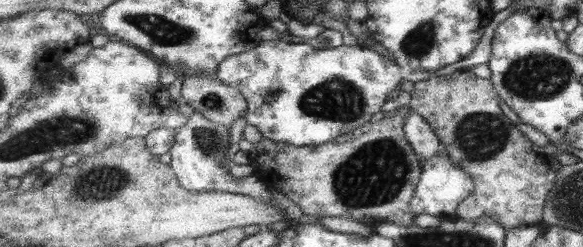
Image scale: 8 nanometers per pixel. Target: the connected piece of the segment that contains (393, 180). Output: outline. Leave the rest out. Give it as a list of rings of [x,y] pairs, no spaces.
[[[410,105],[397,107],[394,116],[373,119],[323,145],[296,146],[263,138],[249,151],[250,165],[254,168],[254,174],[259,176],[265,185],[284,194],[307,215],[316,218],[327,216],[349,218],[371,225],[373,228],[383,222],[411,226],[416,218],[411,209],[411,202],[423,174],[421,158],[409,143],[404,130],[406,113],[411,110],[413,108]]]

